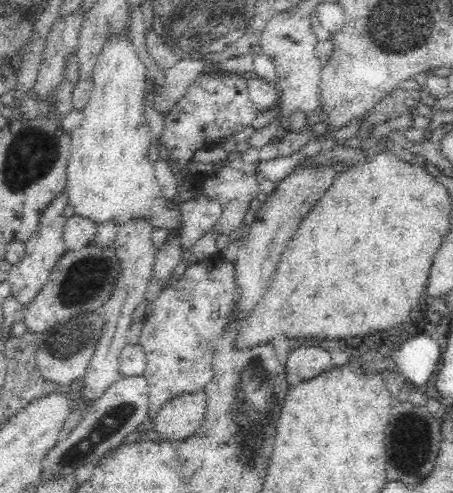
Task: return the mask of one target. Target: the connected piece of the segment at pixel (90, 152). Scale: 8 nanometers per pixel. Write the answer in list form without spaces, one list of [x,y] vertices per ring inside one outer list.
[[[127,33],[122,35],[111,35],[110,39],[107,39],[106,45],[102,48],[102,51],[99,53],[99,58],[97,60],[96,66],[92,74],[92,81],[94,82],[92,92],[90,94],[88,103],[82,108],[83,118],[81,122],[78,123],[77,128],[72,130],[70,133],[72,138],[71,143],[71,156],[66,166],[66,189],[67,189],[67,202],[73,206],[75,212],[80,217],[85,217],[86,219],[91,220],[95,223],[96,226],[107,222],[108,220],[113,220],[118,225],[122,225],[131,219],[147,219],[151,221],[153,228],[165,228],[170,232],[177,231],[179,224],[181,224],[181,217],[178,214],[175,206],[167,206],[165,203],[166,199],[162,195],[161,187],[156,179],[156,172],[153,166],[153,161],[149,159],[149,146],[153,142],[150,138],[149,127],[147,127],[147,119],[145,119],[146,113],[143,111],[145,106],[145,100],[150,100],[150,90],[153,87],[152,80],[147,75],[147,68],[145,64],[139,60],[137,55],[137,50],[134,49],[133,43]]]

